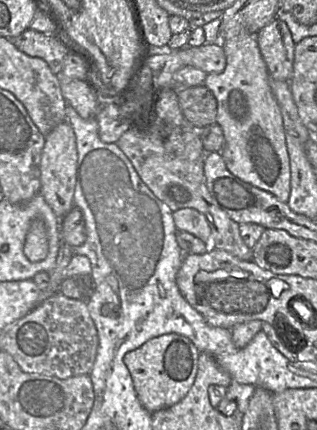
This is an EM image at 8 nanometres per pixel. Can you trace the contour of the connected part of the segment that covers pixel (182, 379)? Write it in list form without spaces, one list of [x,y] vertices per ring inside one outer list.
[[[169,333],[148,340],[124,356],[138,400],[150,414],[168,408],[185,397],[196,377],[199,354],[187,337]]]

